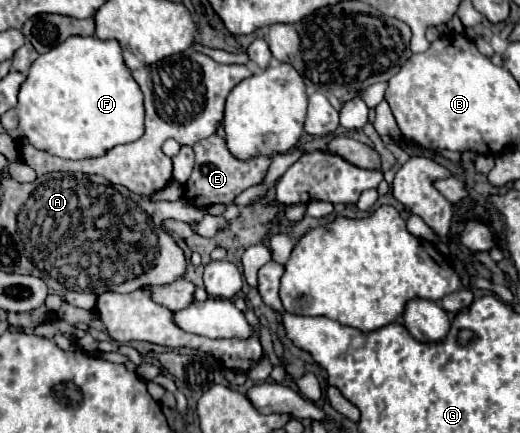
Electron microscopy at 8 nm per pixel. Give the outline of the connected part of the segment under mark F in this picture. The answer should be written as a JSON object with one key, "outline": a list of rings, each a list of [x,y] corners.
{"outline":[[[71,36],[63,44],[41,54],[29,68],[27,80],[19,90],[17,104],[19,130],[31,140],[31,146],[67,160],[85,160],[103,156],[119,144],[135,142],[143,136],[143,94],[123,62],[117,40],[99,40],[95,36]]]}

